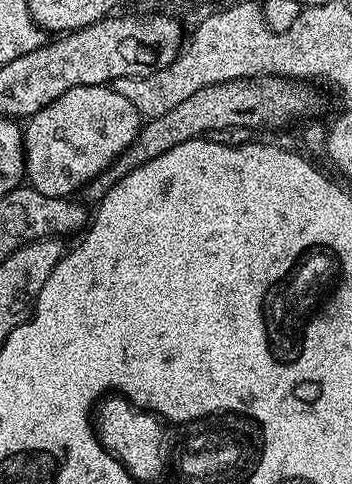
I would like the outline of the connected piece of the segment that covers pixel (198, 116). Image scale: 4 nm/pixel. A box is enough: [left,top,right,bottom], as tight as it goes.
[79,76,320,206]

